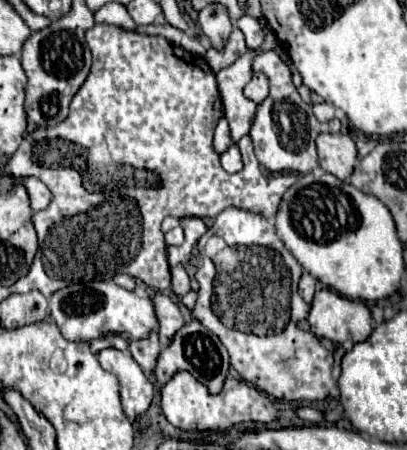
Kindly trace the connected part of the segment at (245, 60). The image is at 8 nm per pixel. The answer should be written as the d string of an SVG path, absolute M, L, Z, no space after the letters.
M248 50L232 66L216 74L218 90L220 90L222 106L224 106L224 116L230 124L230 134L234 144L248 134L248 128L252 126L252 116L256 112L256 104L242 94L242 88L252 78L252 56L260 52L262 50Z

